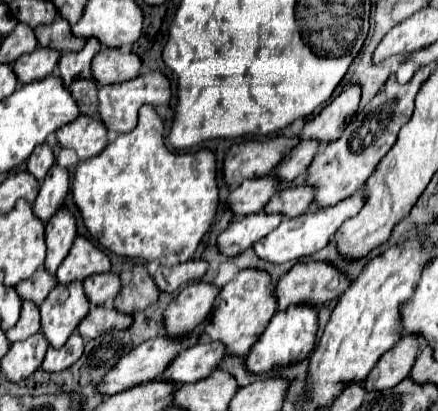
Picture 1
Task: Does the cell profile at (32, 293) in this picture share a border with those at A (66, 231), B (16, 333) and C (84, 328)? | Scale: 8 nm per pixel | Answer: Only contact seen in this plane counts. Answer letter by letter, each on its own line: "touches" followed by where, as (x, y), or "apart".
A: touches (48, 271)
B: touches (31, 301)
C: apart

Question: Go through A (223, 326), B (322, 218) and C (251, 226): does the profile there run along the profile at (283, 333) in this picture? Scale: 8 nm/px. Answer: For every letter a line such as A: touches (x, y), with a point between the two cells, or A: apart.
A: touches (262, 333)
B: apart
C: apart

